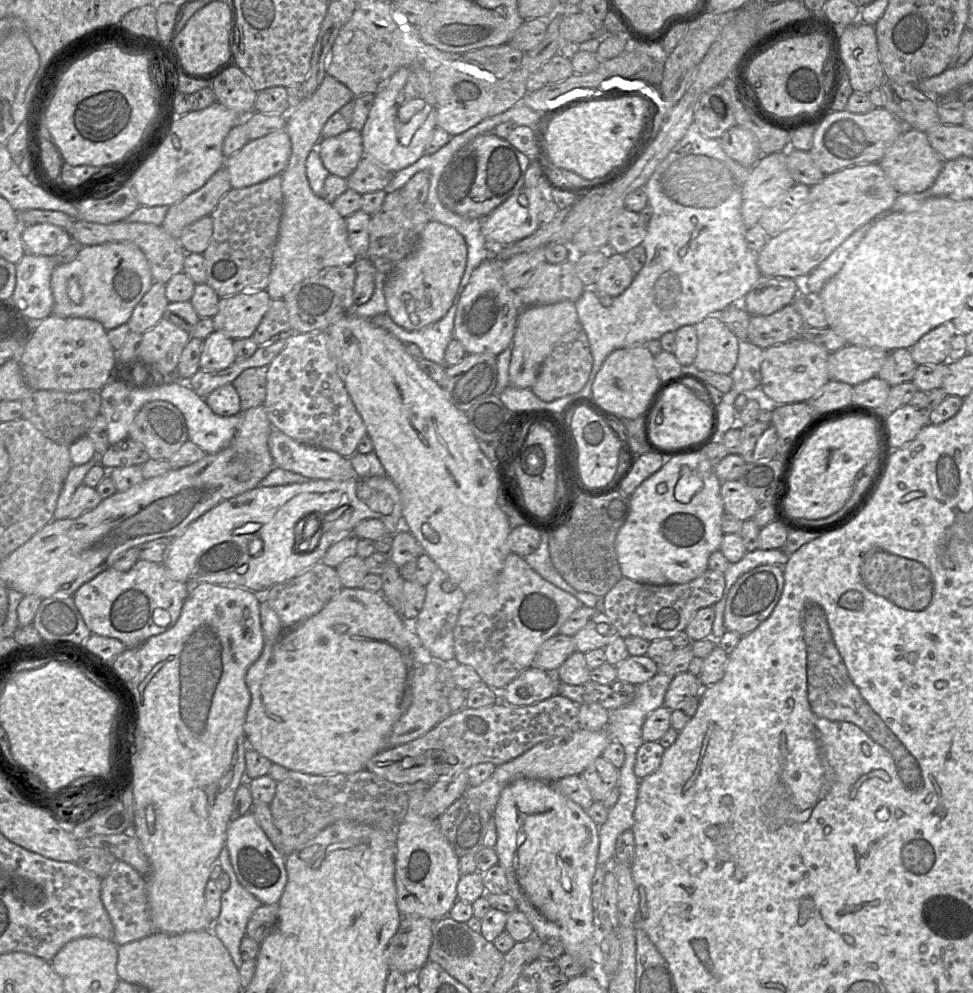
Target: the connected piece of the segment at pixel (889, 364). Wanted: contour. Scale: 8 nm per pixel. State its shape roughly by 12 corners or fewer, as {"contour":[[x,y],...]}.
{"contour":[[907,348],[889,352],[877,377],[891,387],[912,381],[918,364]]}

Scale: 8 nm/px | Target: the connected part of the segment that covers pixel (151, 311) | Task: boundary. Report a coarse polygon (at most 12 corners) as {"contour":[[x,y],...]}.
{"contour":[[154,281],[127,322],[143,335],[163,318],[166,284]]}

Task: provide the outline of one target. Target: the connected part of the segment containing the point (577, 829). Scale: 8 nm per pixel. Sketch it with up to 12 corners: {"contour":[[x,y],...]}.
{"contour":[[520,778],[493,812],[508,894],[602,975],[599,826]]}

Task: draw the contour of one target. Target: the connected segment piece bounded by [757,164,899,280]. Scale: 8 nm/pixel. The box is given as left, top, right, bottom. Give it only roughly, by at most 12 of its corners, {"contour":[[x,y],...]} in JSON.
{"contour":[[879,164],[809,187],[757,254],[762,276],[804,280],[898,195]]}

